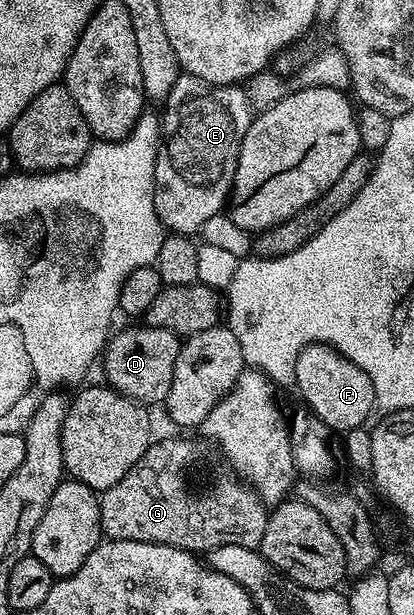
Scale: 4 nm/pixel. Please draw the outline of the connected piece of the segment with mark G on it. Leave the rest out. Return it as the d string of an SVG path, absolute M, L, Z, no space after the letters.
M164 438L161 442L160 439L153 441L140 463L130 468L130 472L126 472L126 476L122 476L118 484L99 495L100 529L105 539L113 542L157 542L163 546L193 552L207 552L226 544L259 547L266 532L269 507L260 501L255 490L229 473L223 465L220 467L216 463L217 455L207 441L199 441L195 442L192 438Z

